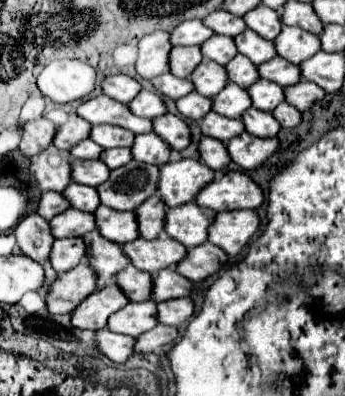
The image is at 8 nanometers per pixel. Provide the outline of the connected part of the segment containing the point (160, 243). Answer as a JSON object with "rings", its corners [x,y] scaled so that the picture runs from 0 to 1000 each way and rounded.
{"rings":[[[467,593],[443,609],[403,598],[397,609],[362,614],[357,629],[397,679],[426,684],[438,694],[461,689],[478,674],[507,674],[513,659],[525,659],[525,649],[536,649],[542,634],[536,619],[501,609],[490,593]]]}

